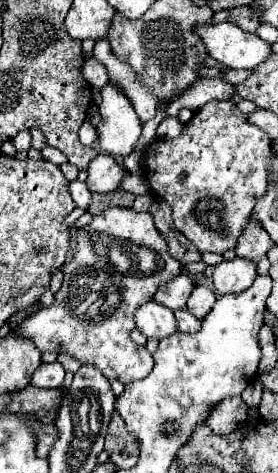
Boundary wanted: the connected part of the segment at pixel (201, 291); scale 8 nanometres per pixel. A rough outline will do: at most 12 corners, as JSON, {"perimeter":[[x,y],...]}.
{"perimeter":[[194,287],[188,311],[204,319],[210,313],[216,293],[208,287]]}

